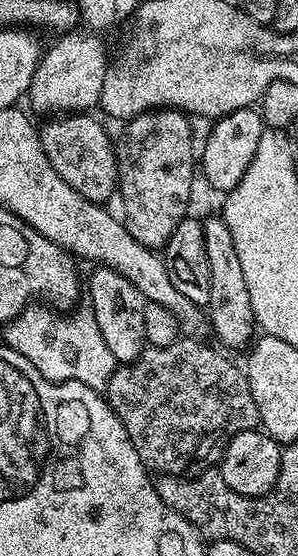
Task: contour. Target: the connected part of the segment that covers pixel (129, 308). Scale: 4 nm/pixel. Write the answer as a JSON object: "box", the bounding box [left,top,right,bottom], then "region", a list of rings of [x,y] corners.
{"box":[87,266,146,364],"region":[[[94,266],[93,276],[87,279],[88,306],[107,341],[107,349],[117,358],[118,364],[135,361],[146,349],[145,330],[143,329],[143,309],[146,299],[139,289],[123,277],[123,273],[107,266]]]}

